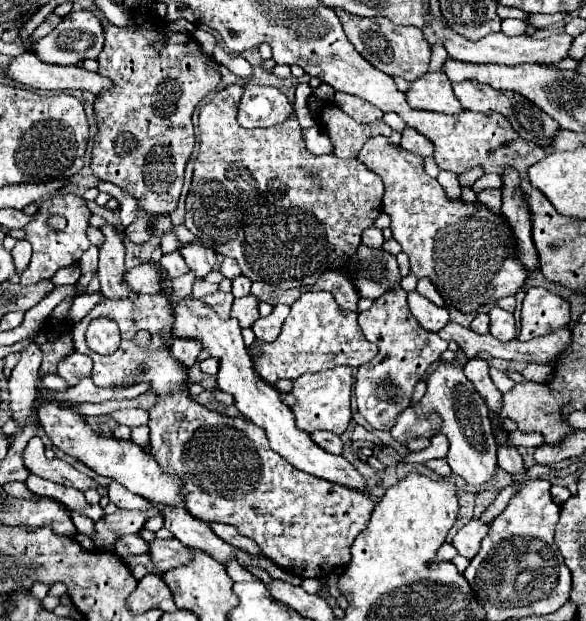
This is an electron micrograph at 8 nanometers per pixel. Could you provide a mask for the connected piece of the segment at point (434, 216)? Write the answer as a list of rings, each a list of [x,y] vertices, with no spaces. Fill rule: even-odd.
[[[383,135],[371,137],[363,145],[359,161],[383,179],[385,193],[381,205],[383,211],[391,217],[389,227],[393,231],[393,239],[401,243],[403,253],[407,253],[411,259],[411,271],[415,273],[415,277],[429,277],[445,299],[445,305],[455,307],[461,313],[477,313],[485,303],[515,295],[523,289],[527,275],[523,273],[523,267],[515,261],[515,237],[503,215],[491,213],[483,203],[467,205],[465,201],[449,201],[437,179],[425,173],[423,157],[389,143],[389,139]]]

